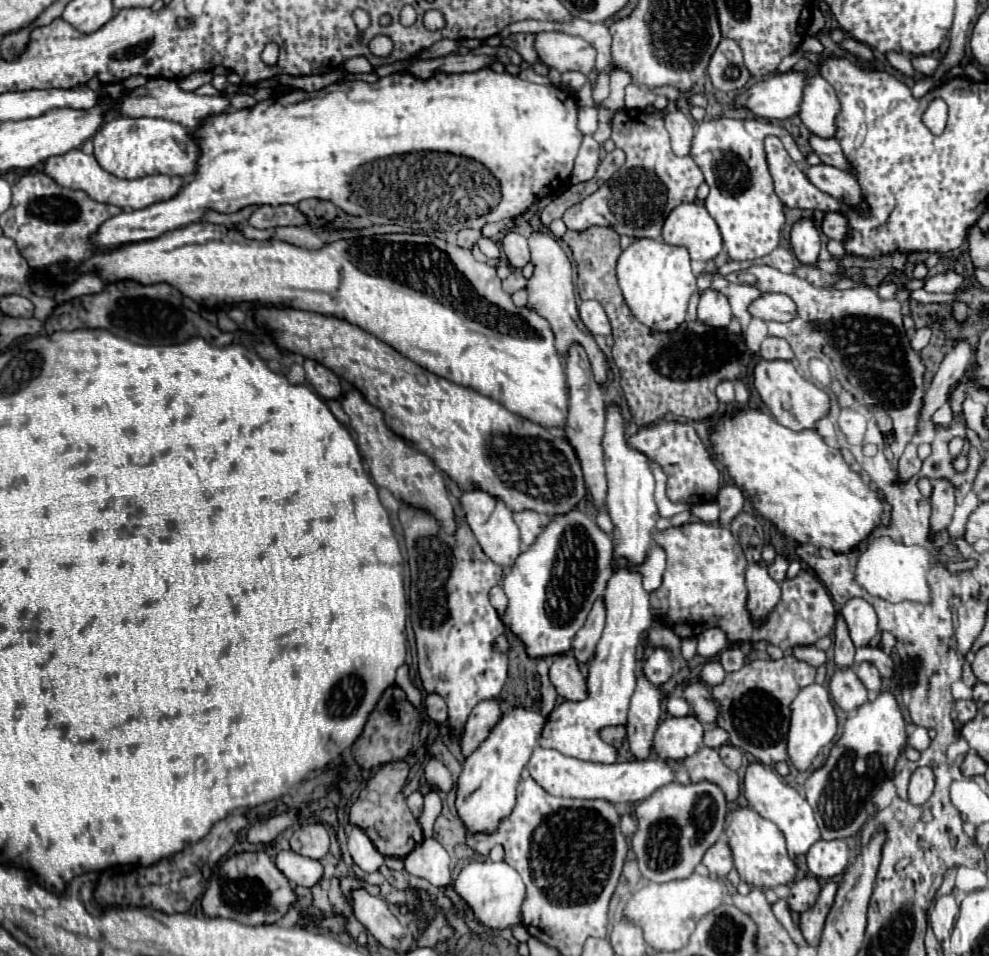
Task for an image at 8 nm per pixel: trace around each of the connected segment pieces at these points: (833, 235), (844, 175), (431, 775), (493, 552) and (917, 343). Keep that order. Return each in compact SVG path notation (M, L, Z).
M824 213L820 229L828 239L842 241L846 237L846 217L840 213Z
M820 163L814 167L808 165L804 169L804 175L808 177L808 181L812 185L822 189L824 193L828 193L836 199L842 199L844 203L860 205L862 209L866 209L866 203L862 203L862 193L858 191L858 181L848 171Z
M430 759L430 763L426 765L426 783L432 787L432 789L440 789L444 793L450 791L452 787L452 777L450 777L450 771L438 761L438 759Z
M480 489L462 493L460 505L464 509L466 523L470 525L474 537L478 539L478 543L486 551L486 555L490 559L494 559L494 563L498 563L500 567L512 567L514 559L522 553L520 535L518 535L518 527L516 527L516 523L512 519L512 511L498 497L492 497L488 493L480 491Z
M922 327L922 329L918 329L918 331L914 333L912 341L910 341L912 349L914 349L914 351L920 351L920 349L924 349L924 347L928 345L928 341L930 341L930 335L932 335L930 327Z

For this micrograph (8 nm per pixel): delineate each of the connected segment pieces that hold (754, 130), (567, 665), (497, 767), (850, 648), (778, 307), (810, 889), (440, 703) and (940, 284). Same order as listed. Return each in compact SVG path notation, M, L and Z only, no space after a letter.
M720 117L712 121L700 121L692 141L690 157L698 163L710 187L710 195L704 201L706 209L718 223L724 249L734 261L750 261L756 257L764 257L780 243L780 229L784 225L784 205L774 193L774 183L770 179L762 147L764 137L768 135L782 139L786 151L794 157L794 161L804 163L804 155L794 143L792 135L784 127L762 119Z
M572 653L552 655L548 677L560 697L570 699L570 701L578 701L586 697L586 681Z
M516 707L510 713L504 713L500 723L492 729L490 737L472 755L466 757L456 785L456 811L468 835L490 835L498 829L498 823L512 813L522 769L538 745L544 723L546 719L540 713Z
M838 617L834 627L834 661L838 667L852 667L854 665L854 645L848 637L846 623L842 617Z
M762 293L748 305L748 313L762 321L790 321L794 319L794 301L788 295Z
M804 877L802 881L790 883L790 895L786 899L788 909L792 913L806 911L808 907L812 907L816 903L818 891L820 891L820 883L814 877Z
M430 693L430 695L426 697L426 701L424 701L424 707L426 707L426 713L428 713L430 721L434 721L434 723L444 723L444 721L448 719L448 715L446 715L446 701L444 701L440 695Z
M948 271L944 275L936 275L932 279L928 279L924 285L924 289L928 293L954 293L960 285L962 285L964 277L954 273L954 271Z

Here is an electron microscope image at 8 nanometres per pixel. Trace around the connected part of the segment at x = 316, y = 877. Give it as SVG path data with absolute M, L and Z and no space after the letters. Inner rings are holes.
M280 851L276 855L276 867L294 885L314 887L322 879L322 865L320 865L320 861L304 857L304 855L298 855L294 851Z

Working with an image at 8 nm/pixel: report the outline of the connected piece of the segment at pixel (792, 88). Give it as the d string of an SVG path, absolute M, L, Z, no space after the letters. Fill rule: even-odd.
M788 71L754 83L734 99L734 109L748 109L762 119L786 119L798 113L806 75Z

